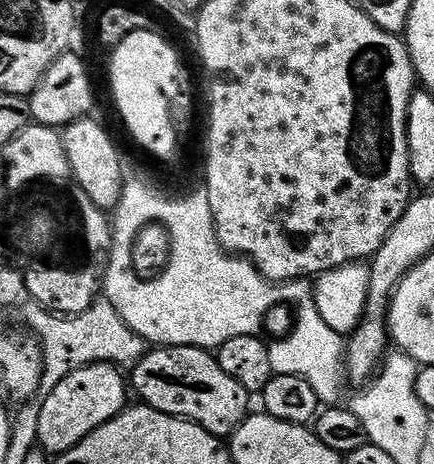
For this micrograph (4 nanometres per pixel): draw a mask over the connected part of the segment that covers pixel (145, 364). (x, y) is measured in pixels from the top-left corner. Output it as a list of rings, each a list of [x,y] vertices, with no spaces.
[[[158,345],[150,348],[143,359],[131,367],[131,389],[153,409],[194,421],[214,437],[222,439],[228,438],[251,409],[250,390],[245,389],[243,383],[235,383],[235,379],[219,367],[216,356],[198,345]]]

